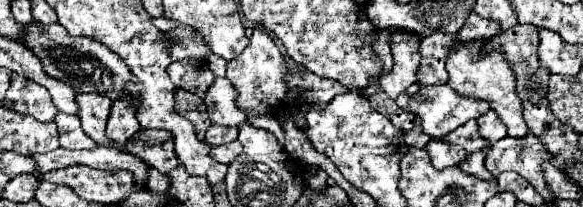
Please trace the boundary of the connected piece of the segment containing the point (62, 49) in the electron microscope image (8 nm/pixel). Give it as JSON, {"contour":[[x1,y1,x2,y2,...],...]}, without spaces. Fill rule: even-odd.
{"contour":[[27,24,25,26,25,36,21,38,29,48,33,50,35,56,39,56,43,70,51,76,57,78,65,84,69,84,75,90,81,92,97,92,101,96,109,96,111,100,123,98,127,90,127,82,135,82,131,70,125,66,125,62,111,52,107,46,93,38,73,38,67,34,67,30,61,24]]}

